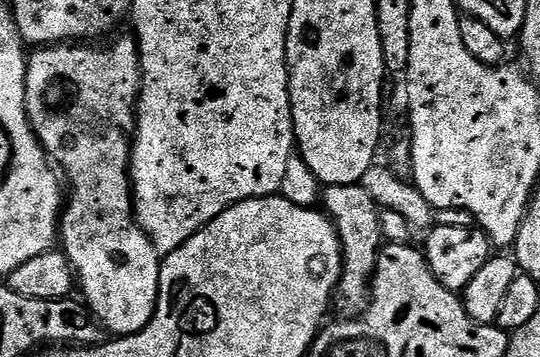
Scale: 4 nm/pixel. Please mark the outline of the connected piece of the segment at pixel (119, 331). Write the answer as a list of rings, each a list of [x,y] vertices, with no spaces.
[[[135,37],[120,38],[113,46],[96,46],[100,44],[53,44],[35,51],[36,55],[28,58],[28,71],[26,72],[26,112],[36,134],[37,140],[44,146],[49,159],[66,175],[66,182],[72,185],[66,194],[66,201],[60,216],[60,229],[58,242],[62,253],[70,260],[72,272],[76,276],[78,290],[81,290],[83,301],[86,303],[91,315],[107,328],[113,335],[137,334],[142,328],[148,326],[148,319],[156,310],[156,296],[158,293],[158,277],[162,256],[149,242],[144,229],[136,221],[134,213],[134,199],[132,196],[132,180],[130,177],[130,159],[132,156],[132,143],[130,141],[136,129],[136,105],[140,102],[140,48],[136,45]]]

